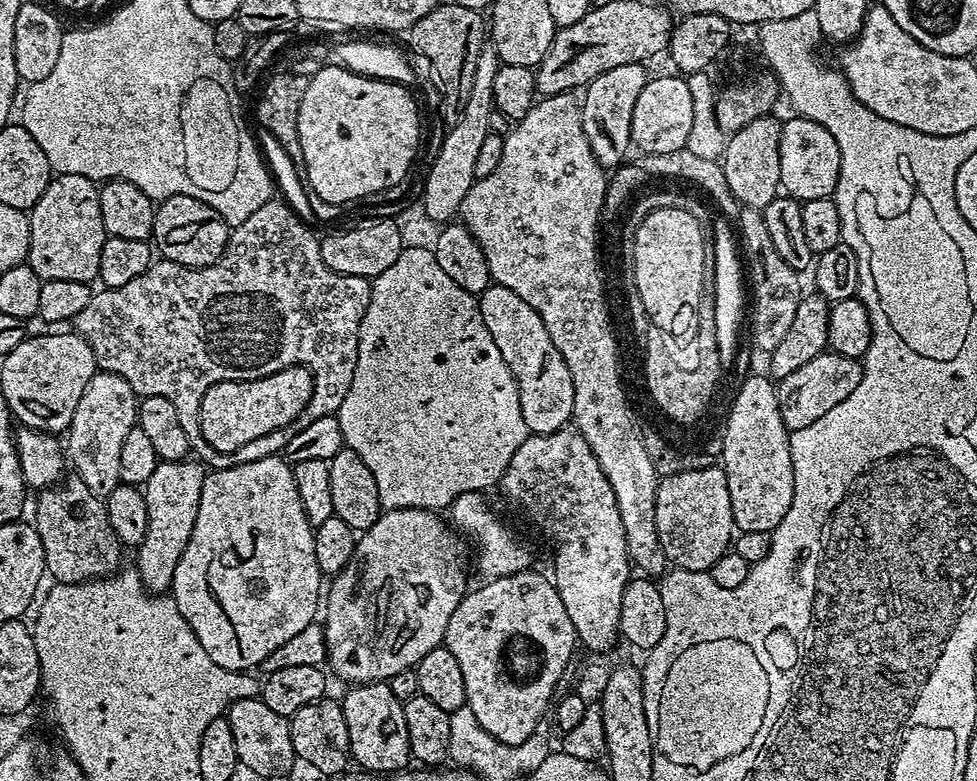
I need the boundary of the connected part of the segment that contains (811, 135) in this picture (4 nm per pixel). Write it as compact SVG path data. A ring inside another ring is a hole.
M795 114L789 115L789 120L786 119L781 123L780 129L782 130L782 138L780 139L780 157L782 158L782 174L780 175L781 189L787 195L791 196L793 200L805 201L813 200L814 198L829 198L835 193L838 186L838 174L842 166L842 158L838 154L838 142L834 142L834 134L830 134L830 130L826 130L826 126L818 126L818 122L810 122L810 118L805 116L797 116Z

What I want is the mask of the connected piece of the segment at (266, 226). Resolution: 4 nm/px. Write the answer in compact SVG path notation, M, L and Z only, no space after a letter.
M273 198L262 206L258 206L258 210L254 210L254 214L250 214L250 218L246 218L246 222L237 224L231 229L228 245L222 258L218 258L218 262L205 268L187 268L178 262L170 262L163 258L157 259L145 272L138 274L138 278L126 282L126 286L101 287L99 290L93 291L90 302L86 302L82 314L78 314L70 321L71 327L83 336L84 341L90 346L90 350L94 350L96 367L99 371L118 374L118 378L126 378L126 382L130 382L137 397L157 396L158 398L167 398L173 404L174 410L178 410L178 422L182 422L182 430L186 430L189 449L194 453L195 459L209 469L232 468L236 464L254 462L258 455L256 444L248 444L239 452L220 453L218 450L214 450L214 446L210 446L210 442L206 442L206 438L202 438L202 422L198 422L198 414L202 406L202 394L206 394L206 390L210 390L210 386L227 380L262 378L266 374L274 374L278 370L286 370L290 366L301 364L303 368L308 368L312 372L312 381L314 382L312 404L315 407L320 407L319 415L330 416L339 413L342 402L346 398L346 390L350 390L350 382L354 382L354 370L358 362L360 327L362 318L366 314L366 306L370 306L372 280L366 276L338 274L334 270L330 270L320 257L321 237L315 236L310 229L312 228L301 220L290 205L280 198Z

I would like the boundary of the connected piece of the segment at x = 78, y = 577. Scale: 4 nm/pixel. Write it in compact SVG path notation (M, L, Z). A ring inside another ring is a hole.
M72 474L39 493L34 523L42 538L44 567L58 584L81 584L87 580L107 578L121 567L122 545L110 526L106 506L79 476Z

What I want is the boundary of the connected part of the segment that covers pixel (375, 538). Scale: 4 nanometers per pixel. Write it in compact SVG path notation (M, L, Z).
M389 508L381 511L378 522L374 522L374 526L370 526L357 539L356 549L350 558L350 562L346 562L346 566L340 572L337 572L335 576L331 577L329 584L332 585L329 588L327 585L326 603L322 608L324 637L326 638L326 646L328 647L326 664L330 672L330 667L332 667L333 673L331 672L331 675L333 677L336 675L338 679L345 680L345 685L387 682L394 674L398 674L407 668L415 668L419 660L426 658L426 654L430 654L430 650L443 645L444 635L446 634L446 622L450 622L450 614L454 614L454 610L458 610L458 602L462 602L462 598L470 588L470 583L468 584L468 572L464 569L467 564L468 567L470 564L470 548L462 539L461 533L445 517L444 521L440 516L443 515L437 514L435 511L427 508Z

